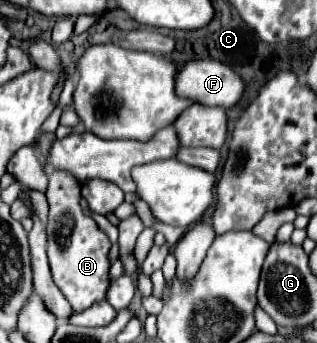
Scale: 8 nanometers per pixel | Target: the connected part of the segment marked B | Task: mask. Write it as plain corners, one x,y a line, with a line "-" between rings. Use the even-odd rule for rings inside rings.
52,171
48,191
46,191
48,203
50,203
50,215
48,215
48,261
52,269
54,283
64,293
64,297
70,301
74,311
84,311
92,303
102,301
108,289
108,251
110,241
106,233
100,231
94,219
84,217
80,207
80,183
68,175
68,171

